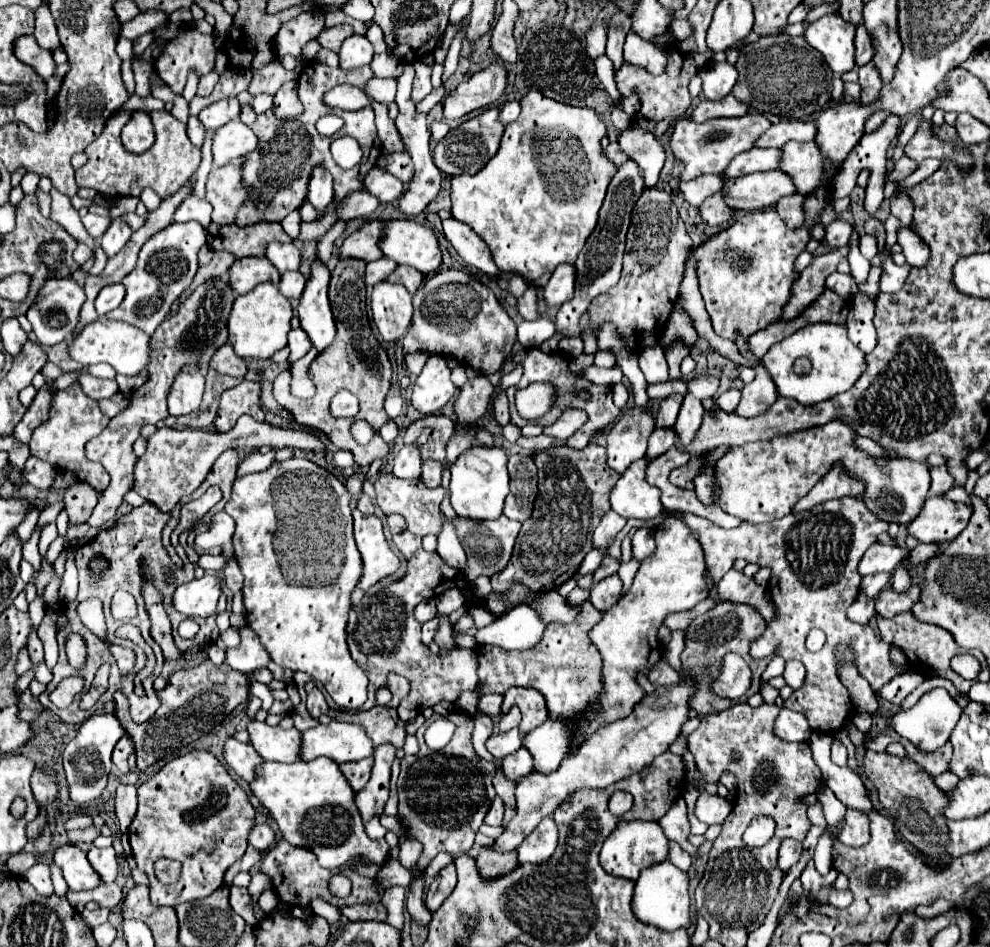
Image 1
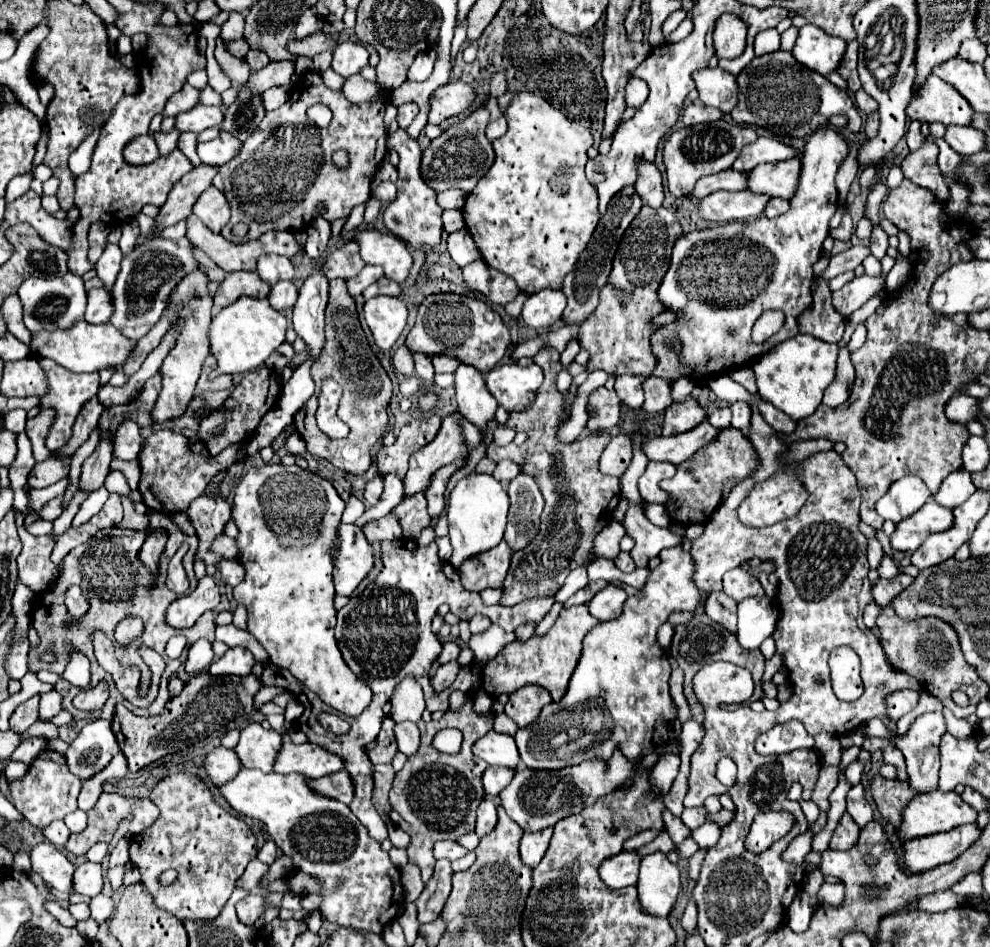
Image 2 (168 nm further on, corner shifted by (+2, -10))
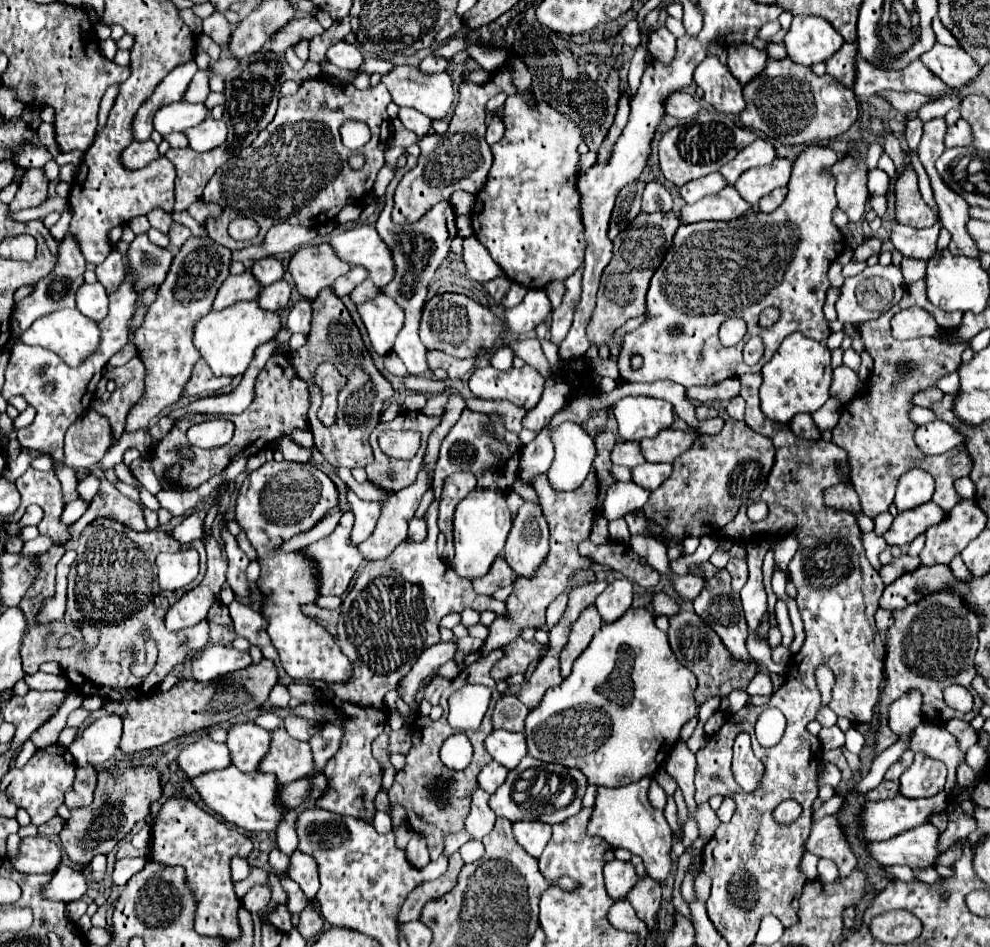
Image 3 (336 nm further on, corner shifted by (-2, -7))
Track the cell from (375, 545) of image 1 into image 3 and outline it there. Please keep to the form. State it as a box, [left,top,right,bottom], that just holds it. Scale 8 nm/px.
[303,511,363,595]

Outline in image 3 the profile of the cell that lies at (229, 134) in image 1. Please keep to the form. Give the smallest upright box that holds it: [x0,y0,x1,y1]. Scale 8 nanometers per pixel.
[185,117,227,153]

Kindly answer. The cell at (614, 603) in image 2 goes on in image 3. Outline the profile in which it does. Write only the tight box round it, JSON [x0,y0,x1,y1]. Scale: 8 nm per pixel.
[595,579,633,623]

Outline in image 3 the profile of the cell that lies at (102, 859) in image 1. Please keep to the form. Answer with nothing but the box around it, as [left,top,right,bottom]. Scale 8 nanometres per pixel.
[45,865,89,903]

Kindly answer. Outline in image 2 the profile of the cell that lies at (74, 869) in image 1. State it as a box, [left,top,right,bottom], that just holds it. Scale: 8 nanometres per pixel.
[31,842,75,892]

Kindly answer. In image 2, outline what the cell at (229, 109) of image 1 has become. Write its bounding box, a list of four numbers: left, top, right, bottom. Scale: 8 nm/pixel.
[175,104,223,134]

